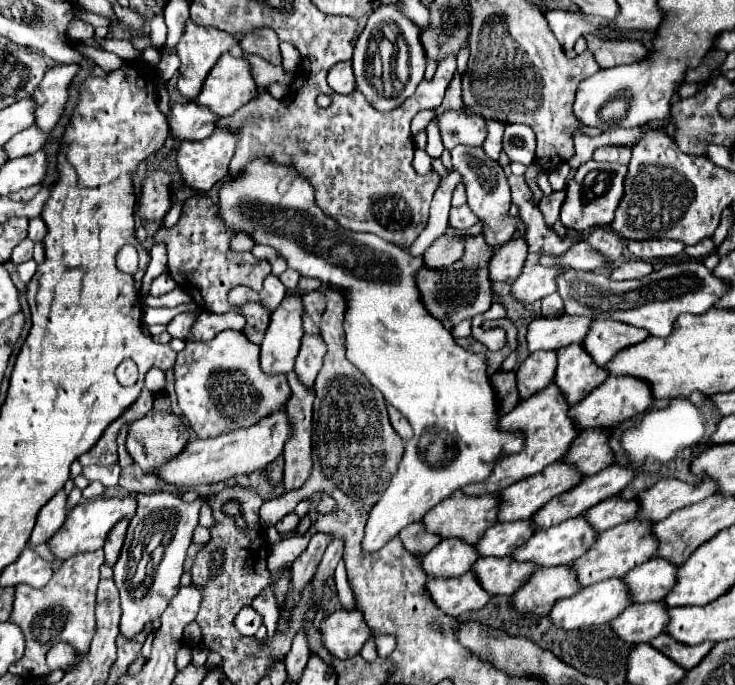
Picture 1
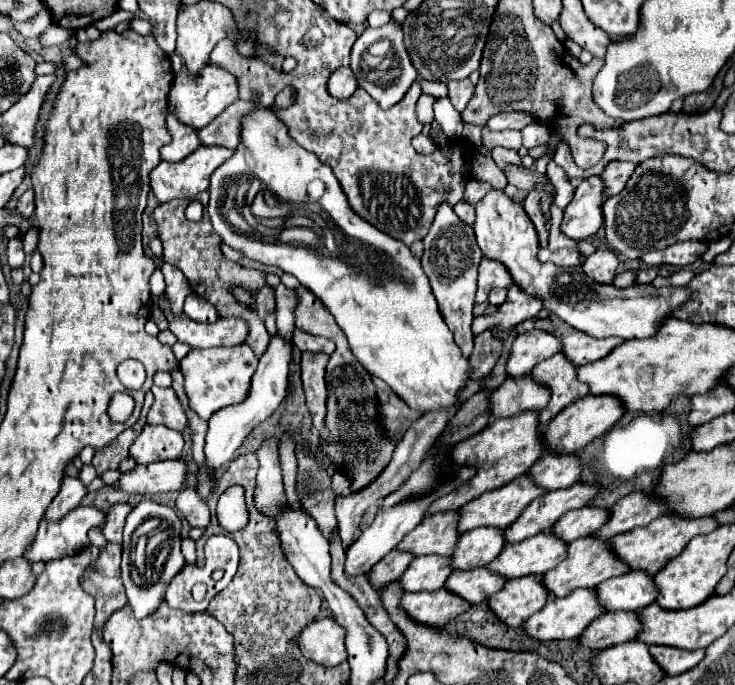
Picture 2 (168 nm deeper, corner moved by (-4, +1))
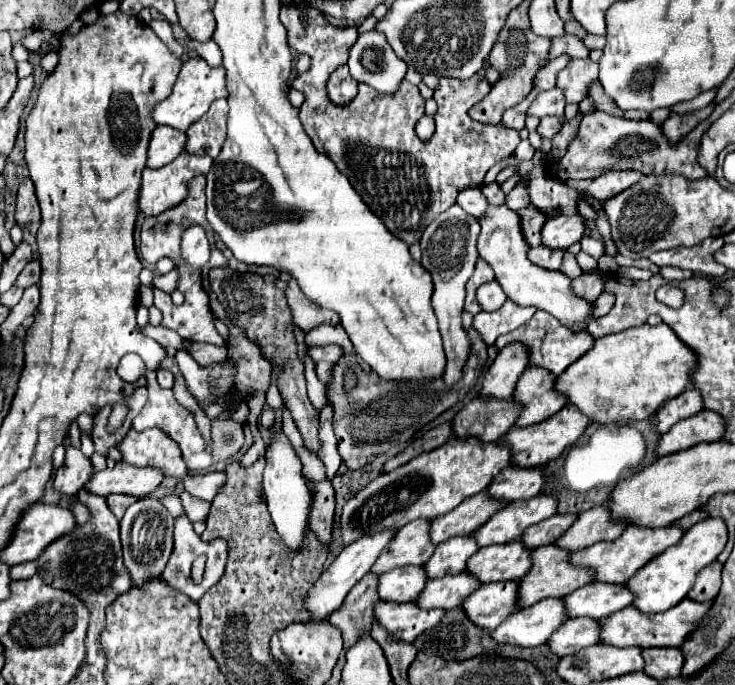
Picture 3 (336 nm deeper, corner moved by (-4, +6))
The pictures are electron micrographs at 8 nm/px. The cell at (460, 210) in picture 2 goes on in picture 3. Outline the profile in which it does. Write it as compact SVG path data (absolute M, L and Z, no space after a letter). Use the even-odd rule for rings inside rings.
M463 188L459 192L459 196L457 196L457 204L465 212L469 212L471 216L475 216L475 218L481 218L487 212L487 208L489 208L487 198L483 196L481 188Z

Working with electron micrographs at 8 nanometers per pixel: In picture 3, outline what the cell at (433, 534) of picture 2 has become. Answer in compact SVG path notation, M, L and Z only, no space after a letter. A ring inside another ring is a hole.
M413 520L397 530L391 544L383 548L381 556L371 568L371 574L385 574L401 566L421 566L431 558L435 546L429 542L429 520Z

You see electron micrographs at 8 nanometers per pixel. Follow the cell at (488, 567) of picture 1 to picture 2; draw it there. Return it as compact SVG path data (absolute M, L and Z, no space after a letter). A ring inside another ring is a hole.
M477 567L469 571L457 569L447 579L445 589L477 605L487 601L493 593L497 593L497 589L501 589L503 583L505 583L505 577L497 577L497 573L489 573L485 567Z

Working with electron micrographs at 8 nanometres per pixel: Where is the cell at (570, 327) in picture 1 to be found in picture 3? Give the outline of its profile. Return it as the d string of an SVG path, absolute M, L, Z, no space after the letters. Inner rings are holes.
M523 344L505 346L485 374L479 398L481 400L511 398L515 382L519 380L521 372L527 366L529 366L529 350Z

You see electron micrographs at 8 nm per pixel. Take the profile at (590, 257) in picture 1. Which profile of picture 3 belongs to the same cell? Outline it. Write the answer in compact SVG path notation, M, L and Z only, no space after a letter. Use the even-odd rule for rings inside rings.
M537 246L529 250L529 260L545 270L557 270L561 266L563 254L565 254L563 250L551 250L545 246Z

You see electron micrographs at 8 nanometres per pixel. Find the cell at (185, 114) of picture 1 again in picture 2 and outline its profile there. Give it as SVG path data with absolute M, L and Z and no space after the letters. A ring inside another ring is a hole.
M173 113L167 115L167 127L171 131L171 143L161 149L161 159L165 161L181 161L189 153L193 153L201 141L197 137L197 129L189 129L189 125L181 125Z

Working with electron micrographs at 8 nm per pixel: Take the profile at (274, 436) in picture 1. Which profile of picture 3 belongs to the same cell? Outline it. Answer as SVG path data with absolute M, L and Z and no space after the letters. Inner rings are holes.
M117 462L115 468L95 472L87 480L85 490L97 496L107 496L111 492L117 492L143 498L153 494L159 488L161 480L163 474L157 468L137 468L127 462Z

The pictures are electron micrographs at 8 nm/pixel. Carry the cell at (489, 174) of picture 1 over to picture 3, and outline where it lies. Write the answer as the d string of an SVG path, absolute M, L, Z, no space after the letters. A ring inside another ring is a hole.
M507 206L501 208L489 208L487 216L481 218L481 234L477 238L477 252L479 258L483 258L495 272L495 280L505 290L507 298L513 300L519 306L533 306L537 310L545 310L553 314L563 326L571 328L577 322L587 320L591 312L591 304L583 298L577 298L571 292L571 280L563 276L561 272L545 270L535 264L529 264L527 260L529 246L525 244L525 238L521 234L521 220L515 212L511 212Z

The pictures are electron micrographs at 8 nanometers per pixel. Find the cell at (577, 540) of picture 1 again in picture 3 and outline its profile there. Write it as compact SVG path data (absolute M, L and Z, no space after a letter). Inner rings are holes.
M519 540L499 546L485 546L469 558L465 572L481 584L519 580L525 572L529 572L529 556L531 550L527 550Z

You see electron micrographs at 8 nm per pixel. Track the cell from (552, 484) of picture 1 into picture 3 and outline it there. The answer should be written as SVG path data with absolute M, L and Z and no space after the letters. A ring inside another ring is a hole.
M487 492L469 496L469 500L463 500L453 512L447 512L445 516L437 516L437 520L431 520L429 538L433 546L439 546L441 542L453 536L469 536L481 524L485 524L493 516L493 512L501 510L503 506L507 504L493 500L491 496L487 496Z

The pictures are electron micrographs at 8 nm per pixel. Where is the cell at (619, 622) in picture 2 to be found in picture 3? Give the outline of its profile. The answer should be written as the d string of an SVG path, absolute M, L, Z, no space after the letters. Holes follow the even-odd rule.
M569 618L553 636L547 640L551 652L559 658L567 654L575 654L581 648L597 644L599 638L599 622L589 618Z

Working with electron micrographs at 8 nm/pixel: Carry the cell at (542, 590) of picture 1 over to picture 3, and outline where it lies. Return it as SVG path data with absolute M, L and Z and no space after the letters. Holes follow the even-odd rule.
M493 582L481 584L471 596L461 604L465 616L481 630L497 628L517 606L517 582Z

